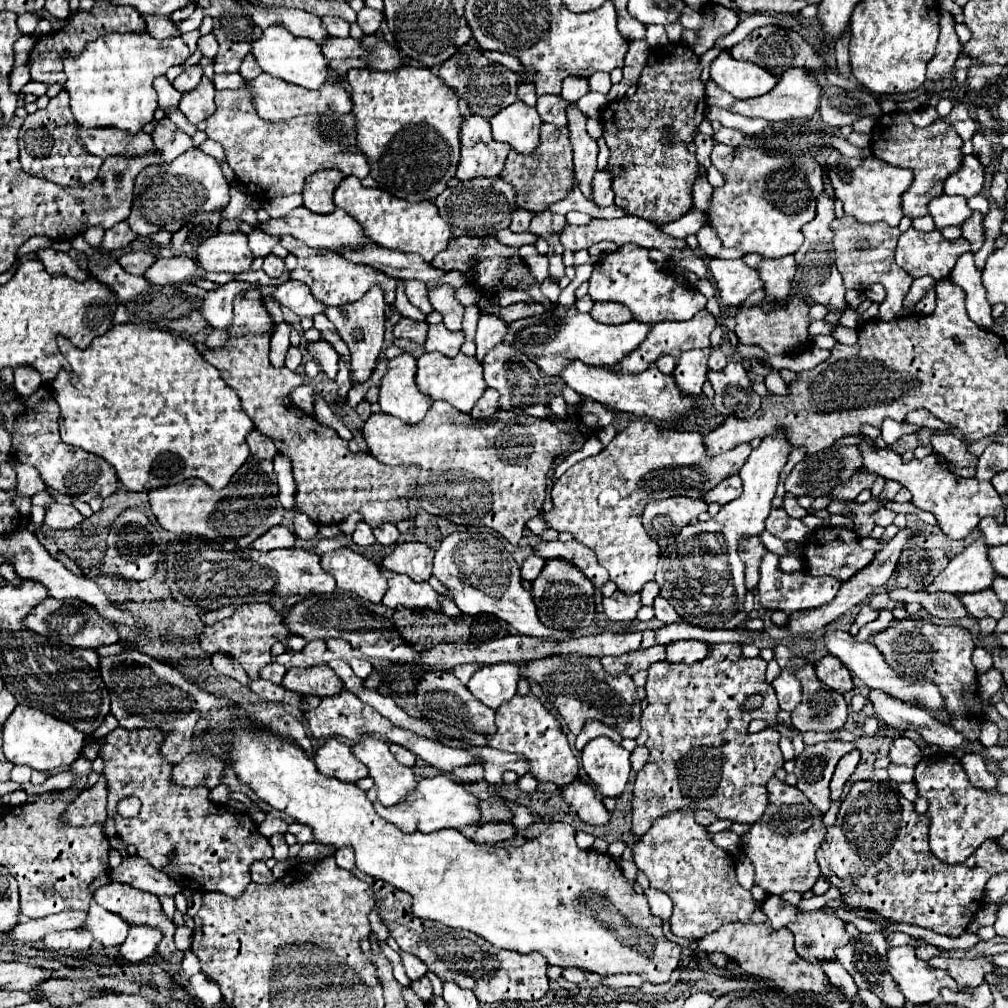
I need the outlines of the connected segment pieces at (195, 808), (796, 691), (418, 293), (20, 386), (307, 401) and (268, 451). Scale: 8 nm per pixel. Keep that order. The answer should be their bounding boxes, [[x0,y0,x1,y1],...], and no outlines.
[[99,728,273,898],[773,674,801,712],[405,280,433,314],[15,366,41,396],[291,386,313,414],[247,428,277,460]]

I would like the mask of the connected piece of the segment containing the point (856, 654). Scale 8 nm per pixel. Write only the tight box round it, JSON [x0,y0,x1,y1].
[821,630,943,710]

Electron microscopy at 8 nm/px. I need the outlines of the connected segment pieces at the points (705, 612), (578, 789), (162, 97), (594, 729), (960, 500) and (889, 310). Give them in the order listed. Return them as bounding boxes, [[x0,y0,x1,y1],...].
[[655,430,793,628],[559,780,609,824],[153,76,181,110],[575,722,623,750],[859,444,1005,540],[831,216,913,321]]

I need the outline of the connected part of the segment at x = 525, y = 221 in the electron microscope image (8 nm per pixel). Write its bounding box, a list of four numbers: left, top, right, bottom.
[509,208,533,232]

